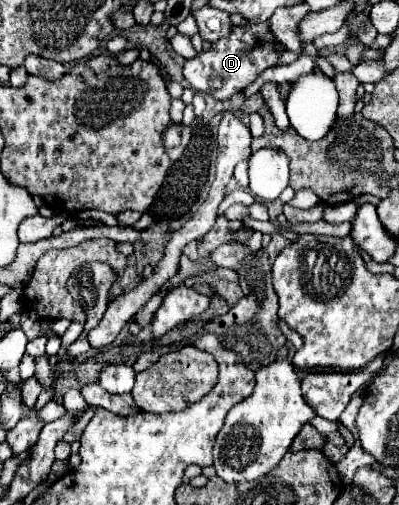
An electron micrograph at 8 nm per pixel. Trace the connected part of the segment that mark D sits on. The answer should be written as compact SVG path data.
M246 21L244 25L232 25L228 37L214 41L208 51L202 51L194 59L188 59L184 63L184 77L192 85L192 89L200 93L210 93L216 101L226 101L234 93L240 93L250 83L254 83L264 69L276 67L278 61L280 57L278 49L274 47L270 23Z

